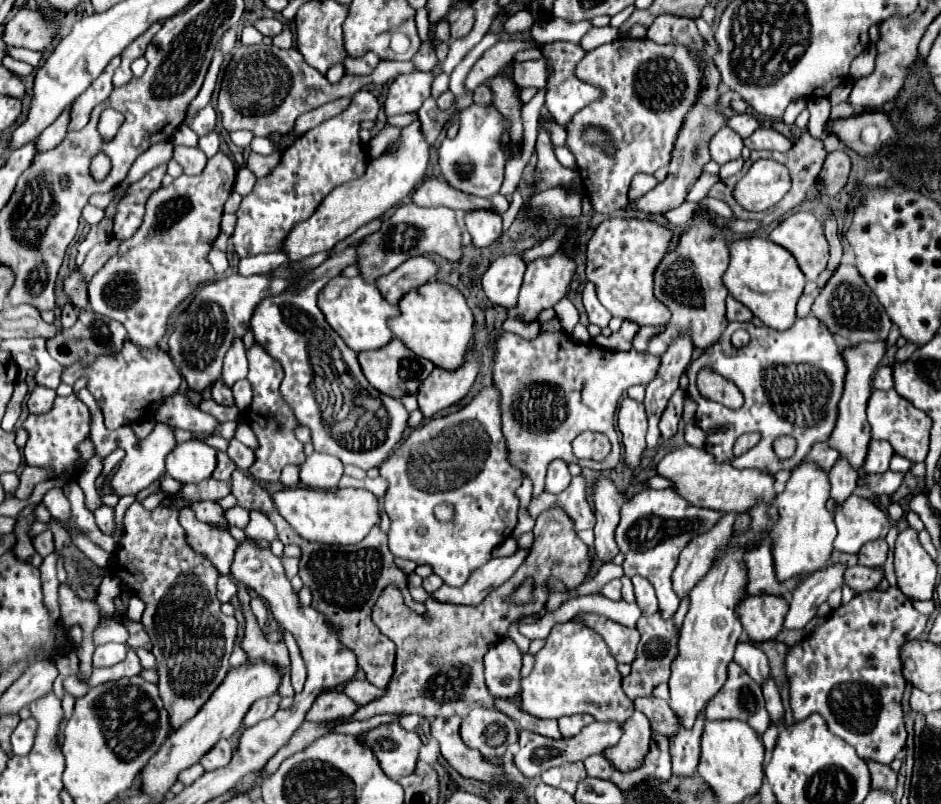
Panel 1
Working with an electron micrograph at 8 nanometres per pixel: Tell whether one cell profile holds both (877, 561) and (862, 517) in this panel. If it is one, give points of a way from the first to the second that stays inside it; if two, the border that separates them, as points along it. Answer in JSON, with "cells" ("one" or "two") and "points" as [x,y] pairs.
{"cells":"two","points":[[858,555],[860,548],[862,548],[864,544],[879,539],[886,539]]}

